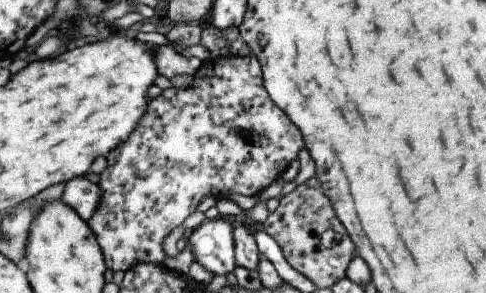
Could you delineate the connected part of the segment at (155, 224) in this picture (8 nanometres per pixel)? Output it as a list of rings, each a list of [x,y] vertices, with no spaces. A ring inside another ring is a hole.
[[[249,53],[246,56],[229,54],[227,56],[209,58],[203,61],[199,70],[195,72],[193,83],[186,88],[169,87],[162,90],[161,94],[148,102],[148,109],[142,116],[142,119],[137,123],[136,129],[129,135],[127,141],[115,147],[111,152],[105,156],[108,162],[107,167],[100,173],[101,180],[99,182],[100,197],[99,206],[96,208],[95,214],[88,220],[89,226],[95,233],[99,246],[102,248],[105,264],[108,269],[113,272],[121,270],[121,272],[128,271],[137,263],[158,263],[163,265],[166,252],[163,250],[163,239],[168,233],[175,230],[185,222],[185,218],[192,212],[197,210],[199,202],[205,196],[213,196],[217,200],[227,198],[229,194],[244,194],[245,196],[257,196],[263,192],[268,186],[273,184],[273,181],[281,177],[287,170],[287,167],[298,158],[299,152],[305,147],[303,142],[303,135],[301,131],[291,119],[271,100],[267,89],[264,87],[264,80],[262,77],[262,68],[259,64],[258,58]]]

